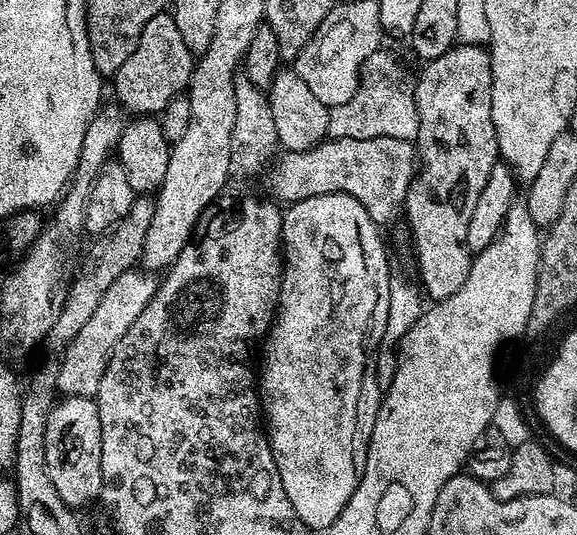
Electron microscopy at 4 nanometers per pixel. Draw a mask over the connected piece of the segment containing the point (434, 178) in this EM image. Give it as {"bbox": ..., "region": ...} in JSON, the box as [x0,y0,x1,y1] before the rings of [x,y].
{"bbox":[403,44,499,302],"region":[[[464,44],[454,45],[453,49],[443,52],[435,60],[425,62],[422,65],[421,75],[415,78],[415,104],[419,108],[419,132],[415,143],[415,154],[419,159],[413,182],[409,185],[409,191],[405,197],[403,207],[404,217],[409,217],[409,230],[413,233],[413,250],[417,253],[417,270],[421,273],[421,282],[425,290],[430,294],[433,302],[442,302],[449,296],[455,296],[459,288],[463,288],[463,280],[467,280],[467,272],[471,255],[467,248],[467,224],[471,220],[471,211],[475,209],[483,188],[487,185],[487,176],[491,176],[491,168],[499,160],[497,153],[497,137],[495,136],[495,124],[491,120],[491,84],[493,83],[493,60],[488,49],[482,46],[466,46]]]}

